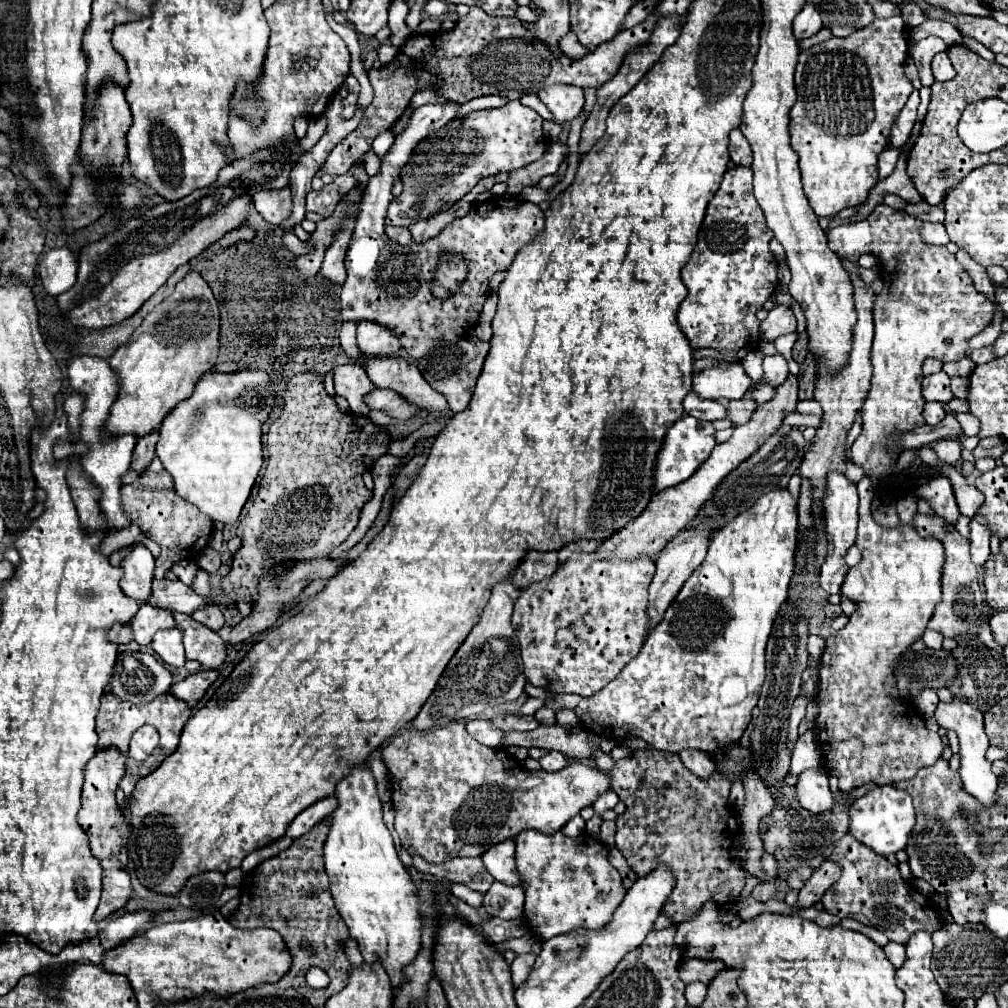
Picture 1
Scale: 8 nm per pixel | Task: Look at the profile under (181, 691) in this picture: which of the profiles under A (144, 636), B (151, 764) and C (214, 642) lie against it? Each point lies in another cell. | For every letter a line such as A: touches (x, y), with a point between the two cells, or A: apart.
A: apart
B: touches (182, 700)
C: touches (211, 668)

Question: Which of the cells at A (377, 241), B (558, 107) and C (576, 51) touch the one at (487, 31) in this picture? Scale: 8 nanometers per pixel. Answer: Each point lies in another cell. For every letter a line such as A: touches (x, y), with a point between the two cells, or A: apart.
A: touches (454, 101)
B: touches (561, 83)
C: touches (573, 58)

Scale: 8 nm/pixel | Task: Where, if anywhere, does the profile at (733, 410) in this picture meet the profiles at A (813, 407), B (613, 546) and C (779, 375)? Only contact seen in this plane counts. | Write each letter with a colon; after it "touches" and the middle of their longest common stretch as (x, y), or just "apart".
A: apart
B: touches (749, 418)
C: apart

